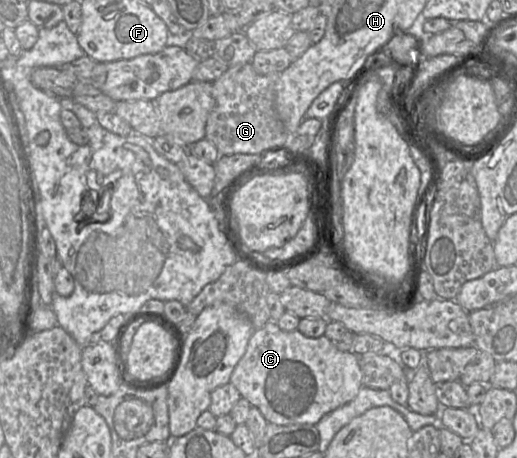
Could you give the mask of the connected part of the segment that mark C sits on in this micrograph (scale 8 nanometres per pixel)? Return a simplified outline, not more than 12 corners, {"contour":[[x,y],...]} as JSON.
{"contour":[[269,321],[230,382],[268,423],[316,425],[363,387],[355,353]]}

